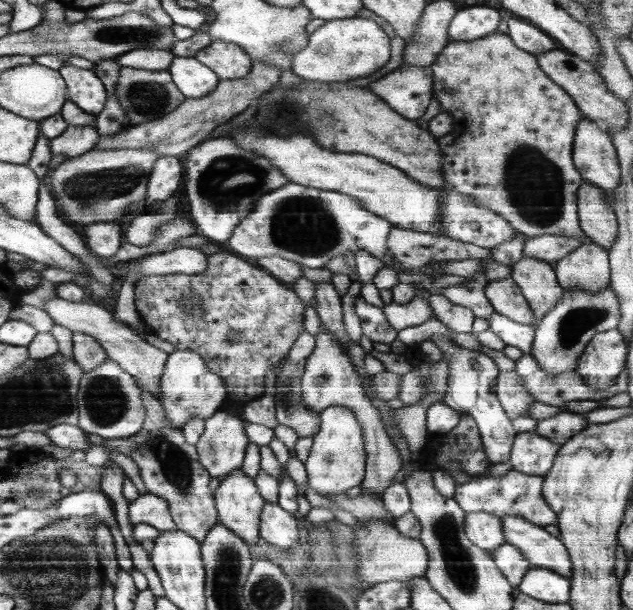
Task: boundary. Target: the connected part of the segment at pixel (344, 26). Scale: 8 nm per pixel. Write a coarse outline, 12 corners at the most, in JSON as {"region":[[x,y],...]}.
{"region":[[371,18],[326,21],[296,54],[306,81],[371,76],[390,60]]}

